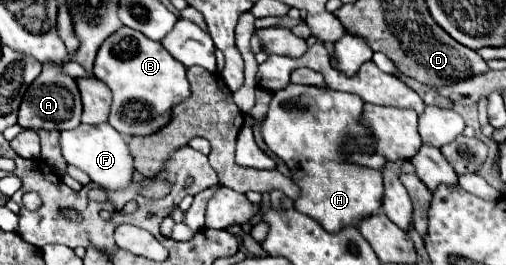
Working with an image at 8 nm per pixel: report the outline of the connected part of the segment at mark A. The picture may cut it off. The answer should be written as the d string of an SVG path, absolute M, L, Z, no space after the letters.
M43 63L41 75L31 83L19 107L19 125L31 129L75 129L81 123L81 95L73 77L63 73L61 63Z

